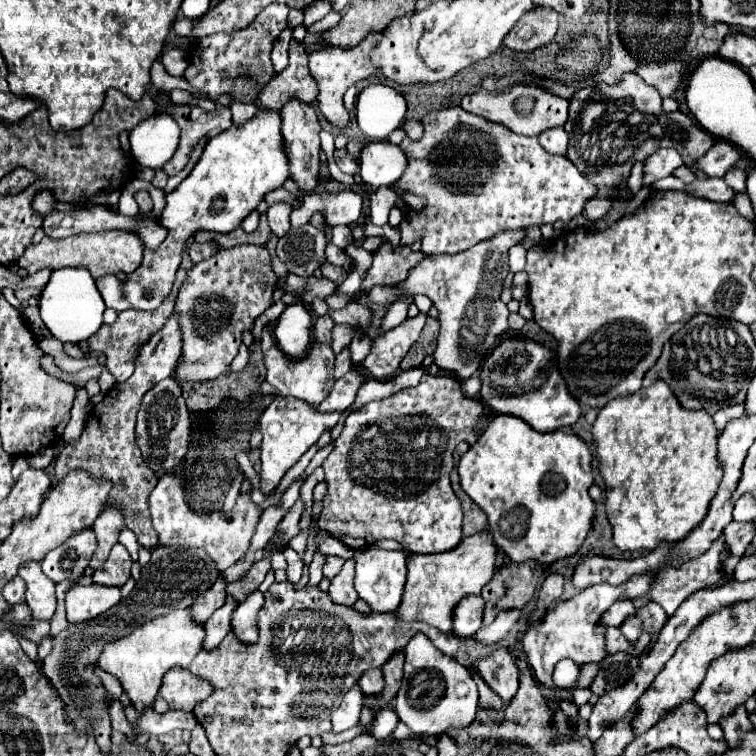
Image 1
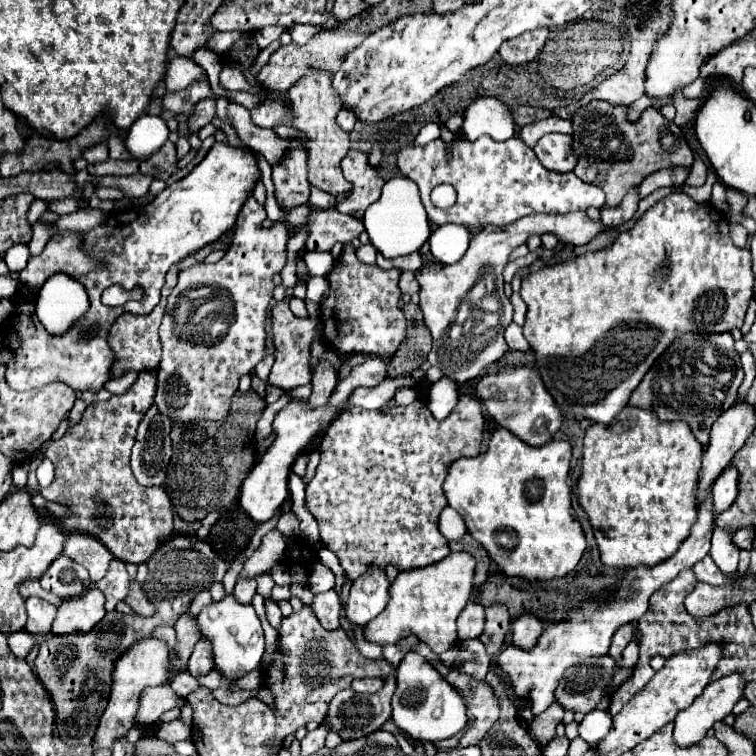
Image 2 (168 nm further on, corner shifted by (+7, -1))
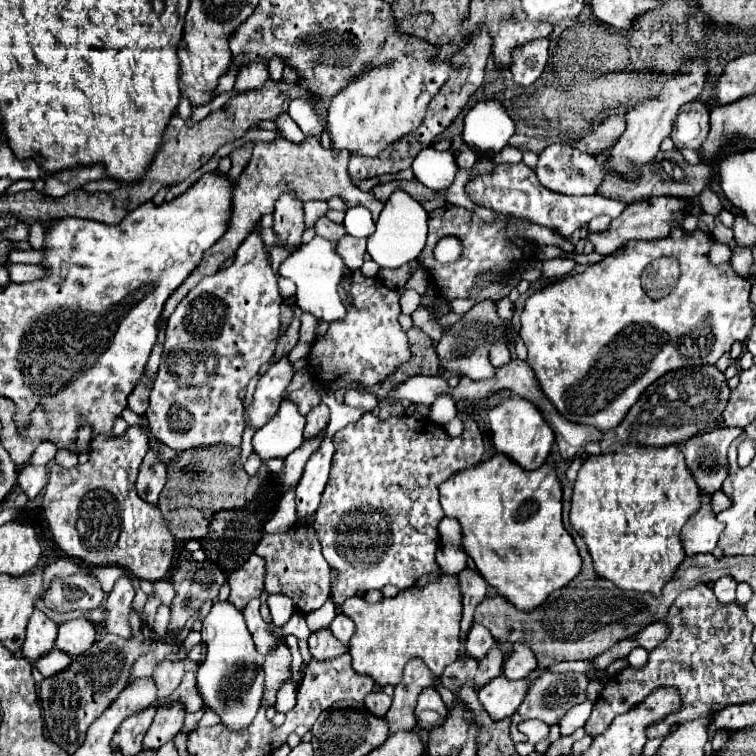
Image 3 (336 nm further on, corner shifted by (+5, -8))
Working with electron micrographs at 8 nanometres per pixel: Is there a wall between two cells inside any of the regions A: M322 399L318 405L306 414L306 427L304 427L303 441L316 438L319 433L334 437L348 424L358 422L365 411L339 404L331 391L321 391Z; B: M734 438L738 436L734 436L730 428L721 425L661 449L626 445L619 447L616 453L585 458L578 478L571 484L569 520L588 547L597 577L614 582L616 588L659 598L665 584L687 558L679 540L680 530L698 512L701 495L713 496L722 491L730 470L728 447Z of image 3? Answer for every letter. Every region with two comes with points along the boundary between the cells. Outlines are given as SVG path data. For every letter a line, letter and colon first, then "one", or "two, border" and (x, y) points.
A: two, border (321, 402), (329, 410), (329, 420), (324, 432)
B: two, border (675, 445), (682, 455), (700, 495)

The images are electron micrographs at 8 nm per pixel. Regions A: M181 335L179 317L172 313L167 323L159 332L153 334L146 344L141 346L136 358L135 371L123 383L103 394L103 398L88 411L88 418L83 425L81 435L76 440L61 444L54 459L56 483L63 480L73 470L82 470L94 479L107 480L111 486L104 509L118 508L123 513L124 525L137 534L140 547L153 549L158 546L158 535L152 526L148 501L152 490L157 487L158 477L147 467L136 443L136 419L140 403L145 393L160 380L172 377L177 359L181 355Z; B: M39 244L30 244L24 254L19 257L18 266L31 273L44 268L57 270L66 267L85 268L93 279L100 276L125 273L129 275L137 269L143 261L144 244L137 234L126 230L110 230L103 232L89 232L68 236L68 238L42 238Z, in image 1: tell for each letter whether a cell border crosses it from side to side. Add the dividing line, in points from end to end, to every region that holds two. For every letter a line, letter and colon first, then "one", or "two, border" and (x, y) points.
A: one
B: one

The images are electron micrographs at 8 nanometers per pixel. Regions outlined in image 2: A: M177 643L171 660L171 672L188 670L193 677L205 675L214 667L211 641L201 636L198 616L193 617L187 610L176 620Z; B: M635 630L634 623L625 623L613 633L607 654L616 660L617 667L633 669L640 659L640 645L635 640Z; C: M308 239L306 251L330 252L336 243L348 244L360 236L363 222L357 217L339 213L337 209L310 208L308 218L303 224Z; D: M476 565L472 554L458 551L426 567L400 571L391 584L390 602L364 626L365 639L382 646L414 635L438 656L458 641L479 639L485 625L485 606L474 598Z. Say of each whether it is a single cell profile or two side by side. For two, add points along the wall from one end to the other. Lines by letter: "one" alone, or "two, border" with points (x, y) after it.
A: two, border (201, 636), (193, 645), (186, 659), (187, 668)
B: two, border (634, 638), (623, 648), (621, 658), (616, 662)
C: one
D: two, border (474, 598), (457, 616), (456, 638), (458, 640)

